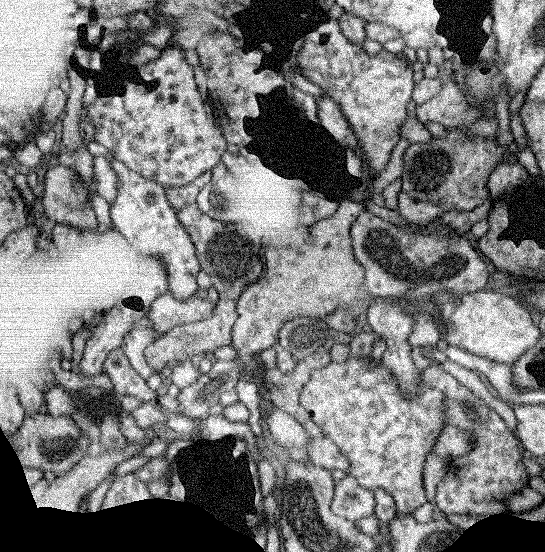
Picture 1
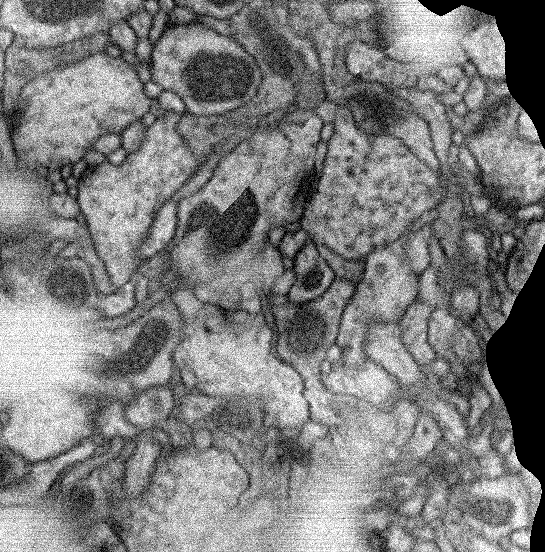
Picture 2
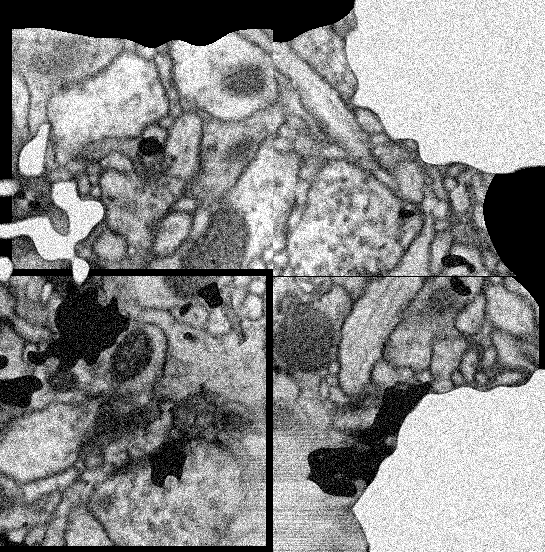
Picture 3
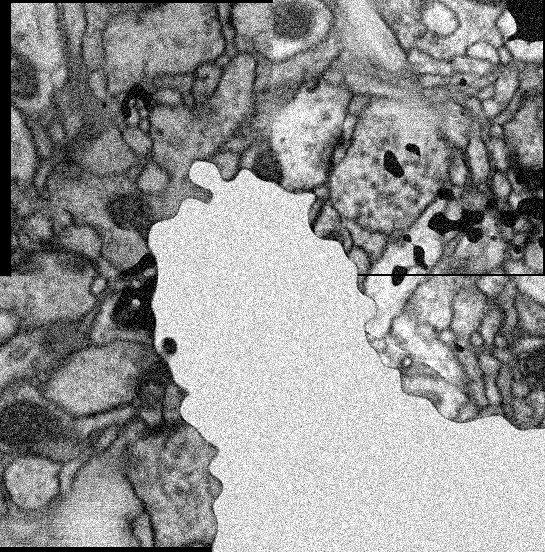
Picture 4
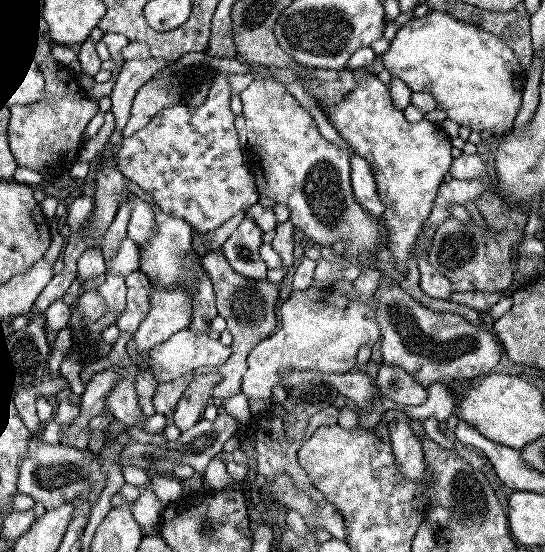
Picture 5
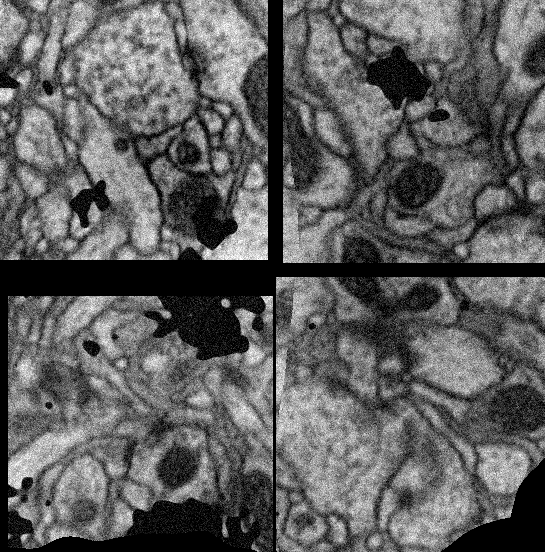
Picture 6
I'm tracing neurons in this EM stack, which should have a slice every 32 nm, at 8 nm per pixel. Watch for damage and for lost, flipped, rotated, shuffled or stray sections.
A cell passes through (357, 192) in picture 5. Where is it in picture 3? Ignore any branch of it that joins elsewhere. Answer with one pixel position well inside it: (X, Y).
(171, 231)

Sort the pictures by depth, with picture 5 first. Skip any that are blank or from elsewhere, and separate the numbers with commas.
5, 2, 1, 6, 4, 3

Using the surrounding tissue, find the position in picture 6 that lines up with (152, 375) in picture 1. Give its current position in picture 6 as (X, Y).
(120, 357)

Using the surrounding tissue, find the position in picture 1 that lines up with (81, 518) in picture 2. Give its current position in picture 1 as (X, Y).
(468, 423)

